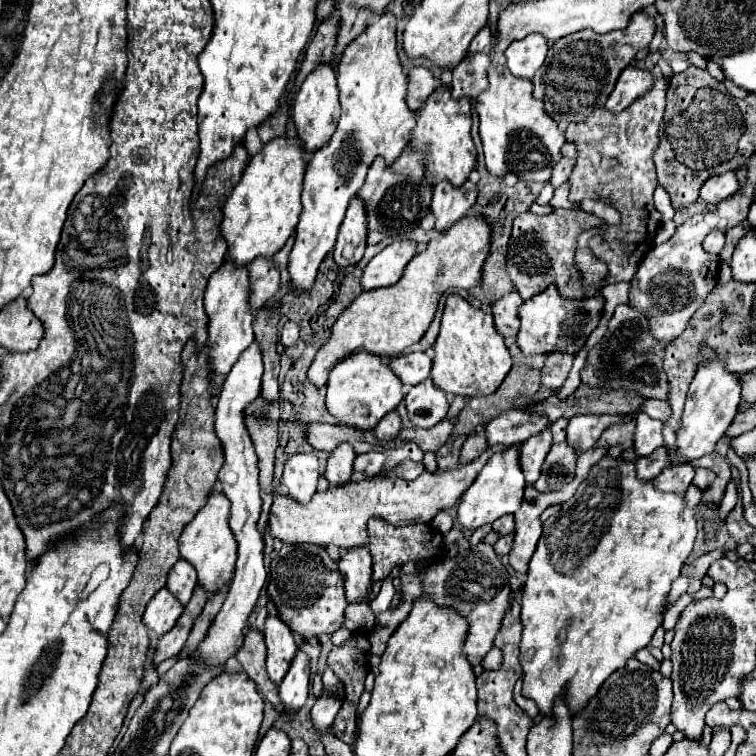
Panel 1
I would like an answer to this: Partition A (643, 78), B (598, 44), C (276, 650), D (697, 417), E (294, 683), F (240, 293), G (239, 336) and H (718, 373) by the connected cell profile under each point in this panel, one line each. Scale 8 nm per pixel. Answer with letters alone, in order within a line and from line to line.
A
B
C
D H
E
F G

